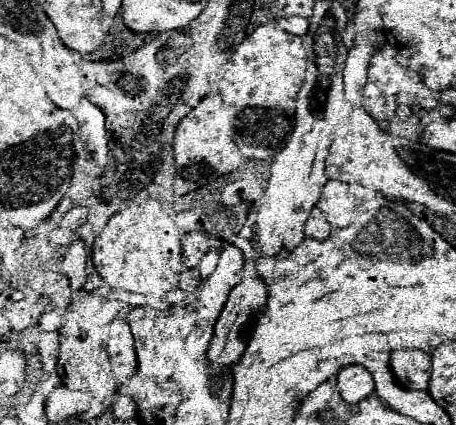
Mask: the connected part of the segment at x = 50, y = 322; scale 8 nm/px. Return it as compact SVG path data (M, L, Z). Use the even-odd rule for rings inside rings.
M45 311L37 323L43 331L59 331L63 327L63 319L53 311Z

